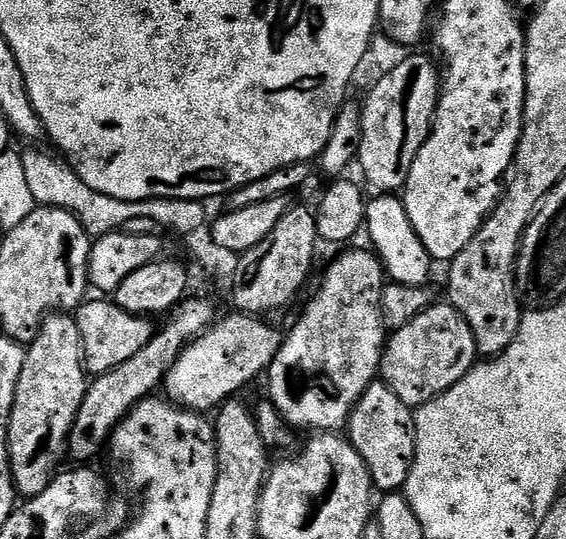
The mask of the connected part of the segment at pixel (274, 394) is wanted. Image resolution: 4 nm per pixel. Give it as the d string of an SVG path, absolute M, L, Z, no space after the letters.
M365 251L346 252L327 266L318 293L307 302L294 329L285 333L280 350L269 366L268 398L291 429L311 428L309 431L314 434L337 433L345 429L364 390L368 390L368 386L379 379L382 353L388 339L388 329L382 323L381 309L384 273L382 263L373 251Z

